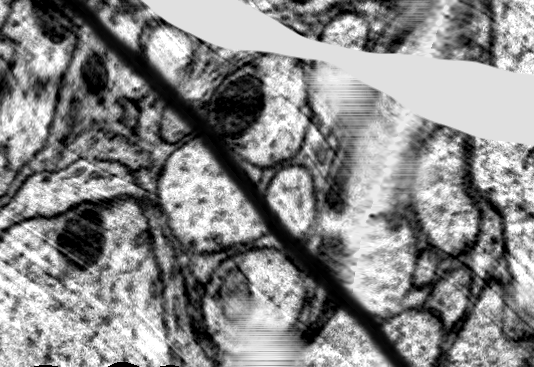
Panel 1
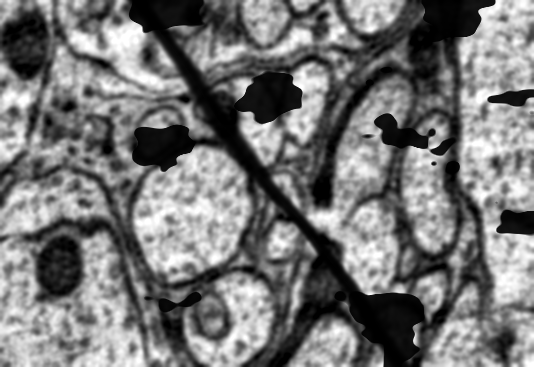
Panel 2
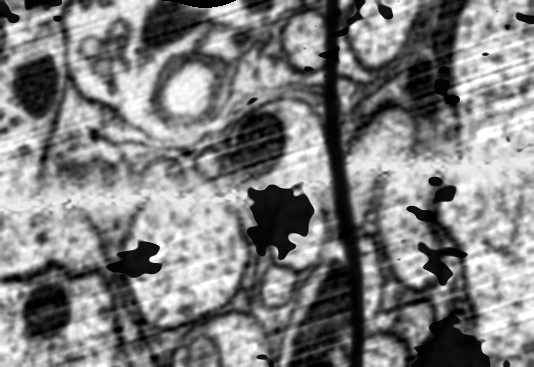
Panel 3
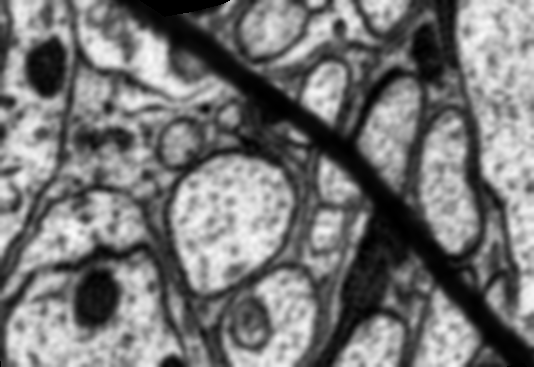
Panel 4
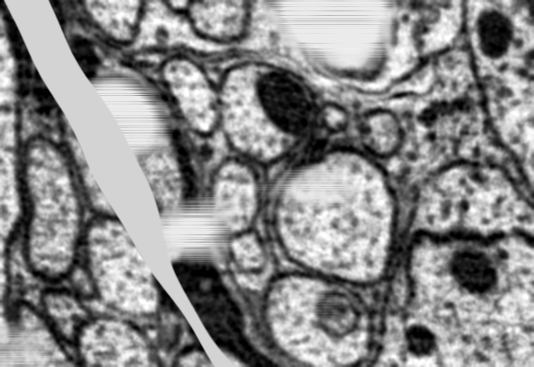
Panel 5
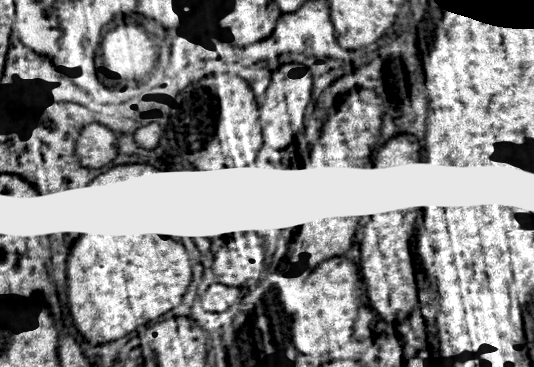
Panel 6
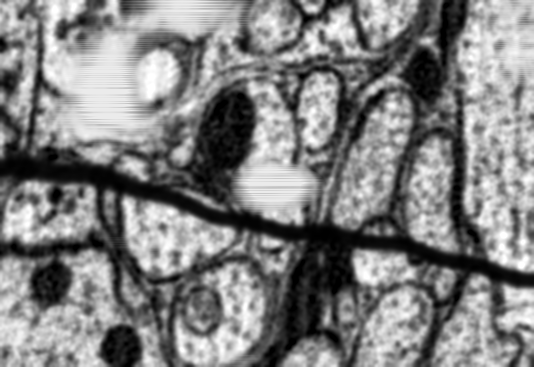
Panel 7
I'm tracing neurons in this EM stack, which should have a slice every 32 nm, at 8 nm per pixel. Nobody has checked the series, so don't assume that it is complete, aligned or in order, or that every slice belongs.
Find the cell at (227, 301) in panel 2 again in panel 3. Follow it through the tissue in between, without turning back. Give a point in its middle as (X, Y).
(245, 353)

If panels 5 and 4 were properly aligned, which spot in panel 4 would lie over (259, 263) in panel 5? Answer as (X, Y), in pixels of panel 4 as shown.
(314, 246)

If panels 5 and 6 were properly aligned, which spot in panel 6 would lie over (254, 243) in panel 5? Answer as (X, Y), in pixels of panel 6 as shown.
(212, 291)

